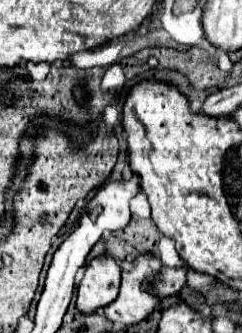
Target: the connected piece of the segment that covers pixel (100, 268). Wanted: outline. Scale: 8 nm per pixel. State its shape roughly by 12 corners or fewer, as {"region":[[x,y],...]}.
{"region":[[87,263],[77,309],[91,315],[117,299],[121,267]]}

